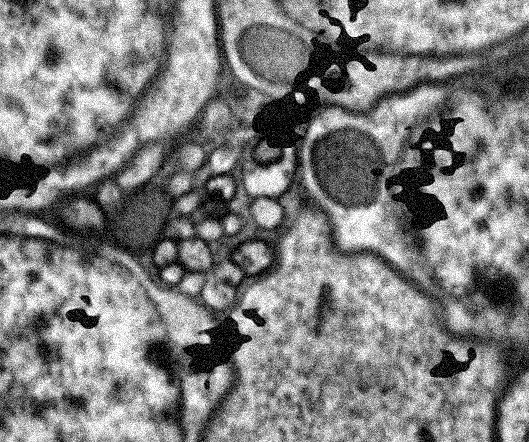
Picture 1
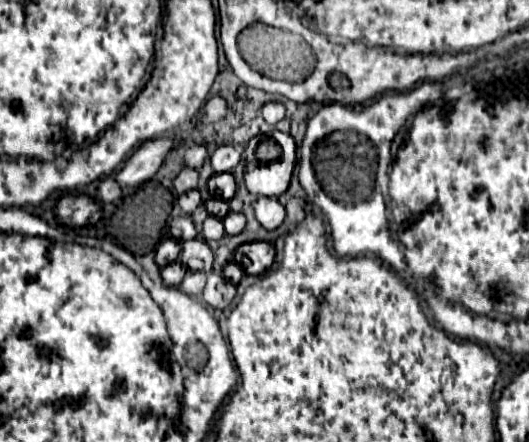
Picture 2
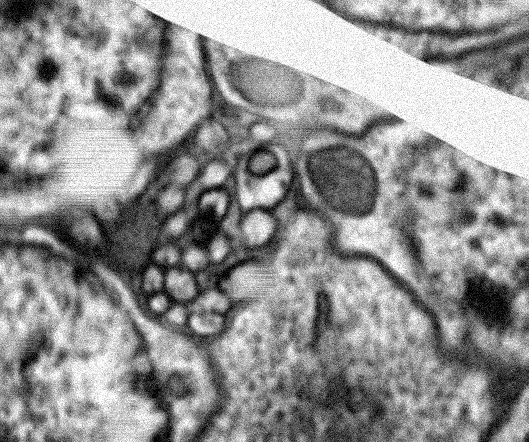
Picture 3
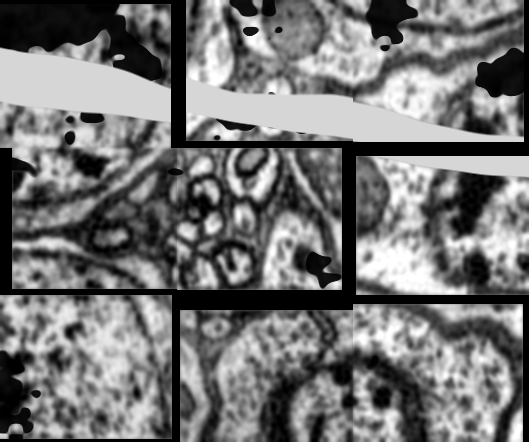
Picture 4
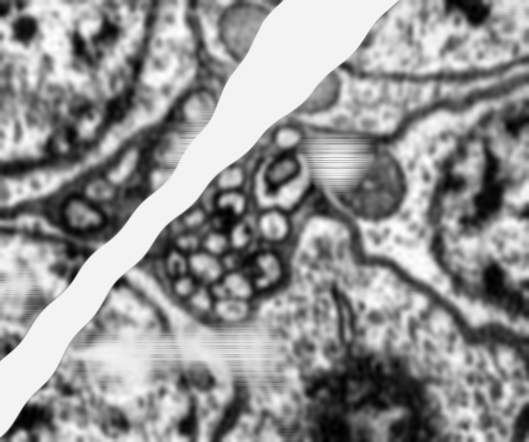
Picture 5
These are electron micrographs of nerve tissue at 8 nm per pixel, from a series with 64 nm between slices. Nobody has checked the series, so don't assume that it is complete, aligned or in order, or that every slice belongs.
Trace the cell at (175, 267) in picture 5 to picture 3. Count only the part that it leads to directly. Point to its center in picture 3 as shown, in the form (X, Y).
(153, 281)

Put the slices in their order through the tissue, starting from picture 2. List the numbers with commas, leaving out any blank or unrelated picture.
2, 1, 3, 5, 4

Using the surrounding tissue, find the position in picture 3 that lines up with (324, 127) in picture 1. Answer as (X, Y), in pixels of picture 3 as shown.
(317, 142)

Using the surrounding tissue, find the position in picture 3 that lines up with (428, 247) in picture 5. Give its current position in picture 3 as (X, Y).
(409, 245)

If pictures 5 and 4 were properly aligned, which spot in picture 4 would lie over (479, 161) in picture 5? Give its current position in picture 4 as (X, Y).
(458, 119)

